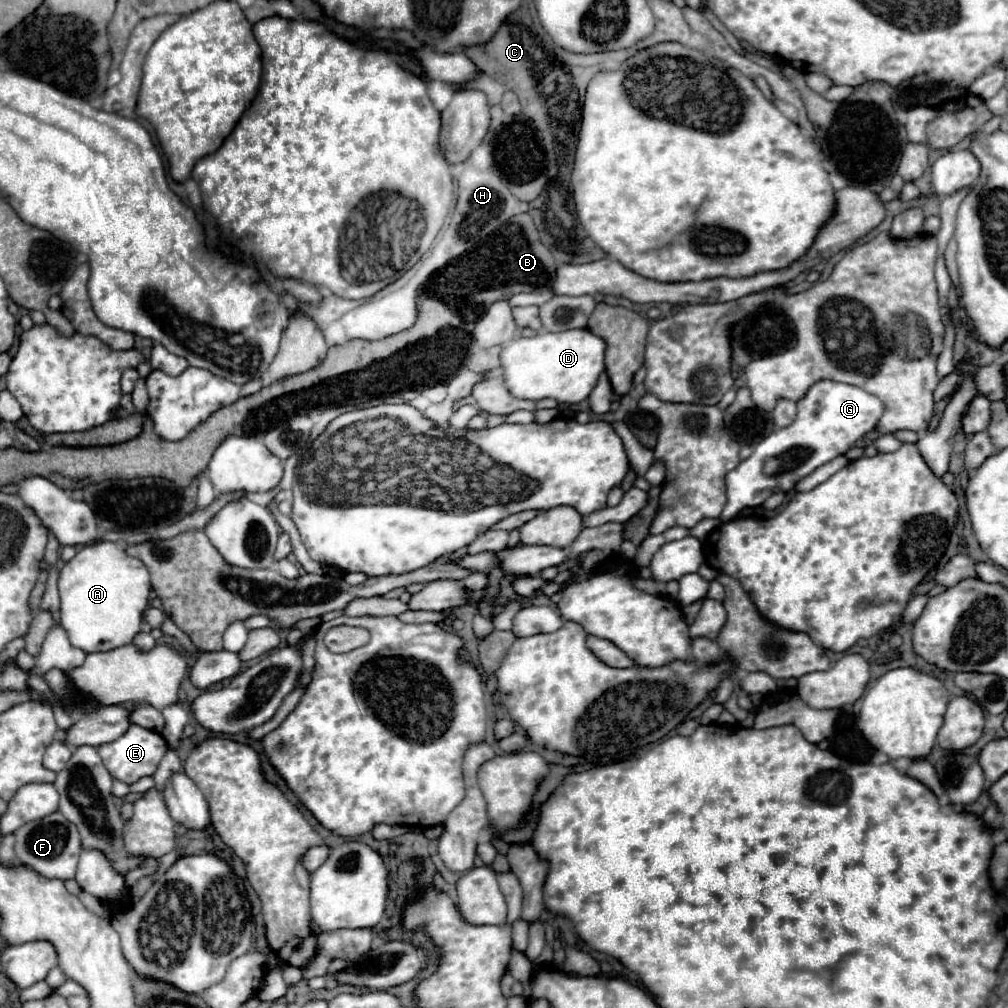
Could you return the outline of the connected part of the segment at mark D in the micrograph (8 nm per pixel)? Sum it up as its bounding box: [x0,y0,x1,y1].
[499,330,605,404]

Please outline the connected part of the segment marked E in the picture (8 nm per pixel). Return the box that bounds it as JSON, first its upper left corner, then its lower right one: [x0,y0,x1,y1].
[97,724,167,784]

